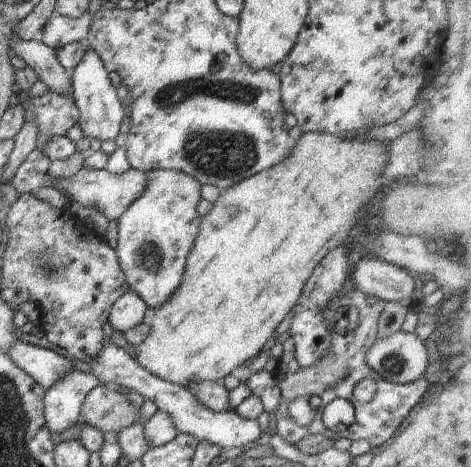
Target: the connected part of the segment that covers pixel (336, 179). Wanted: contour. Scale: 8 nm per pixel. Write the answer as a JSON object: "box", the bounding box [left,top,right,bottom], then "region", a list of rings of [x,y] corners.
{"box":[135,132,390,387],"region":[[[310,132],[303,133],[296,142],[294,149],[290,150],[290,156],[284,162],[280,162],[270,169],[262,170],[258,174],[234,184],[231,188],[224,189],[220,198],[214,202],[212,210],[200,218],[198,236],[196,236],[194,246],[186,258],[186,266],[184,266],[180,286],[160,308],[154,308],[153,319],[149,324],[146,324],[148,326],[148,338],[135,347],[136,362],[140,363],[150,374],[180,387],[188,386],[192,382],[220,382],[229,376],[235,368],[245,365],[248,359],[254,359],[256,355],[261,353],[278,325],[288,316],[292,308],[296,307],[304,284],[312,275],[315,267],[322,261],[322,258],[332,248],[350,243],[344,239],[344,234],[349,234],[349,231],[356,225],[358,210],[384,193],[386,185],[382,170],[386,168],[386,162],[390,156],[386,150],[387,142],[384,142],[383,139],[356,140],[350,135]]]}

